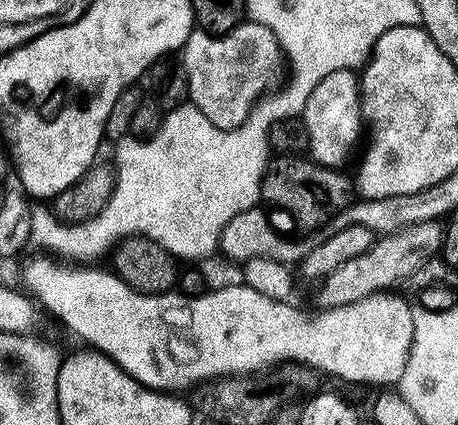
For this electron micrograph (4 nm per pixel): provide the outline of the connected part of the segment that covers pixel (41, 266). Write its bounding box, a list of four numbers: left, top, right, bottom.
[22,255,413,391]

